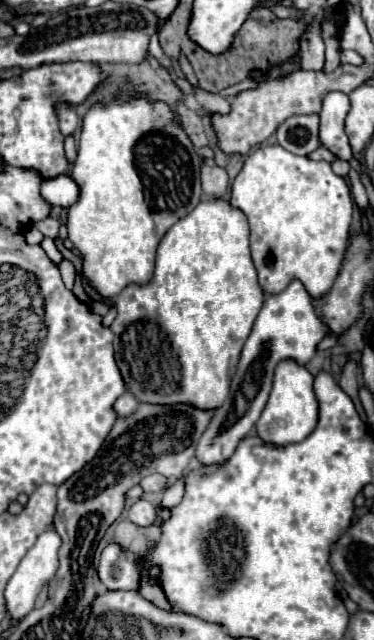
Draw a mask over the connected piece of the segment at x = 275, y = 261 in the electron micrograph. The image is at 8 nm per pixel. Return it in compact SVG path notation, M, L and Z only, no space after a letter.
M279 145L259 147L247 157L237 173L231 185L229 203L235 209L241 209L249 219L251 257L259 275L259 285L265 293L281 293L291 281L301 281L313 299L321 299L329 293L347 249L353 203L345 179L337 177L327 161L309 161L307 157L293 155Z

